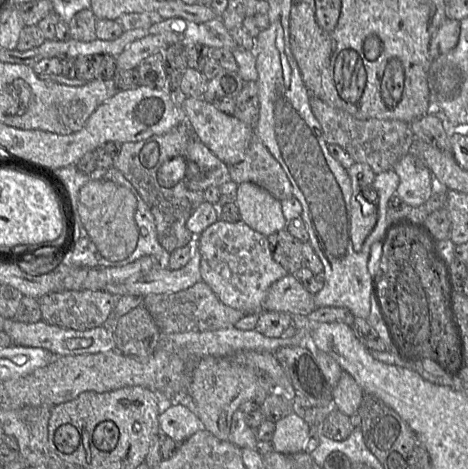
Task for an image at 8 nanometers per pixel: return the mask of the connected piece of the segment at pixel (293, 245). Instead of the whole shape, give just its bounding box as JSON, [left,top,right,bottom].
[267,229,304,274]

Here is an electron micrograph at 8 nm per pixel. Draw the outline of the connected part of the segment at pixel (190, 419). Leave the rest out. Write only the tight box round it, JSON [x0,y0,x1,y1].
[159,402,202,442]

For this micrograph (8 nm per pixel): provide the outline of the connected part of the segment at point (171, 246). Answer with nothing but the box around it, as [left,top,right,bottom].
[113,123,204,253]

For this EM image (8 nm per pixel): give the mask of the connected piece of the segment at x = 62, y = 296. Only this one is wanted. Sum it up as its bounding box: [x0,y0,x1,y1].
[38,291,119,331]

